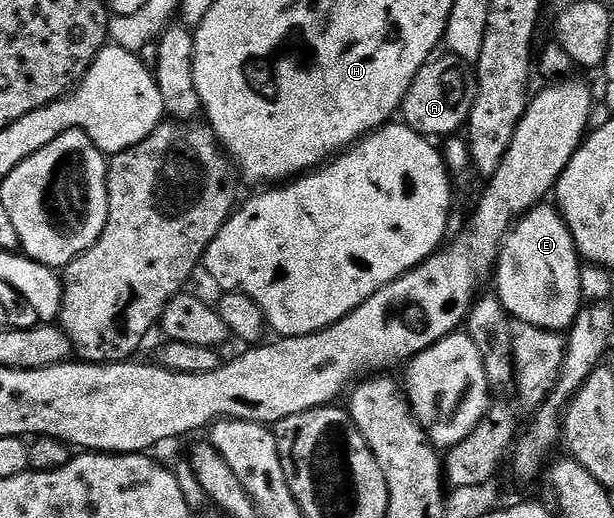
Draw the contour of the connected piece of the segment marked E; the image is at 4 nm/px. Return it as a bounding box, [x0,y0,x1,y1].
[493,204,585,332]

